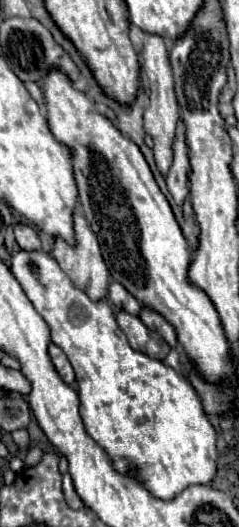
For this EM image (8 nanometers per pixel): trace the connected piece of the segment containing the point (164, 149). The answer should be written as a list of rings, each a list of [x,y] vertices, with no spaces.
[[[145,33],[141,61],[143,61],[143,71],[147,77],[149,89],[151,89],[151,95],[149,95],[151,103],[143,115],[145,131],[153,137],[153,155],[155,155],[157,169],[161,171],[163,177],[167,177],[167,173],[171,169],[171,141],[175,141],[175,129],[177,129],[177,121],[179,121],[179,105],[175,99],[175,91],[173,91],[173,73],[171,73],[171,65],[169,65],[169,57],[167,57],[167,45],[159,35]]]

